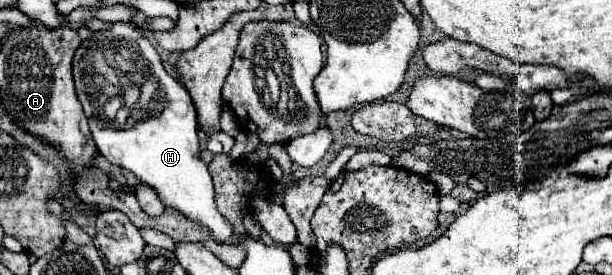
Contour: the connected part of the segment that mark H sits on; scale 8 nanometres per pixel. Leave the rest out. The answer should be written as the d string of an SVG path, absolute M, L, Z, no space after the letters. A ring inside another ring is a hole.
M113 23L109 31L97 31L93 33L93 39L83 41L81 47L75 53L73 59L73 77L75 77L75 89L79 95L79 101L83 105L85 117L89 121L89 131L95 141L97 153L103 155L109 163L119 165L121 169L133 171L141 183L153 187L161 201L173 209L179 209L185 217L193 221L201 221L217 241L225 243L227 239L233 241L233 229L227 223L227 219L217 211L215 207L215 191L213 181L207 171L207 165L199 157L199 139L197 139L197 115L193 101L189 93L177 83L161 65L161 57L157 55L155 47L143 37L143 31L135 23ZM95 53L101 53L115 69L115 75L119 77L119 85L105 87L107 95L101 95L101 75L95 73L91 57Z

